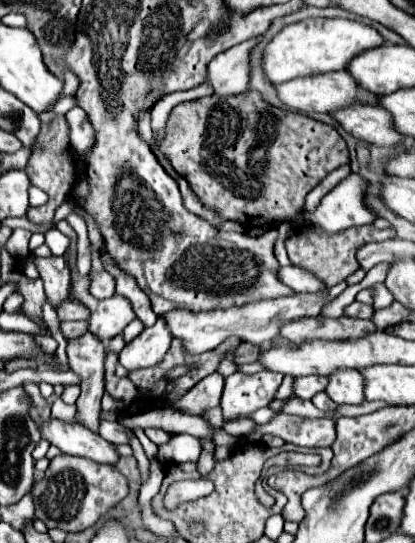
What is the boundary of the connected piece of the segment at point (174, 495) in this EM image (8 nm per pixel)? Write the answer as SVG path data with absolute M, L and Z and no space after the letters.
M199 478L199 480L185 480L171 484L167 490L167 498L171 498L173 504L177 506L181 502L191 502L201 496L209 496L211 492L213 492L213 484L207 478Z

